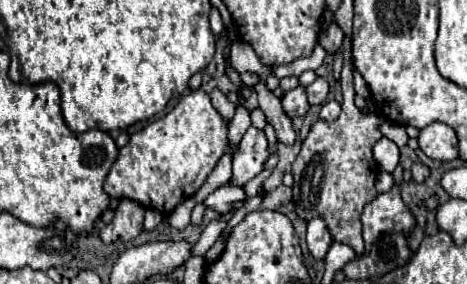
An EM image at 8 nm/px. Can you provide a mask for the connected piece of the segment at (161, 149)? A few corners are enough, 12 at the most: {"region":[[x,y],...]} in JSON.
{"region":[[207,92],[133,134],[111,198],[169,214],[223,152],[229,124]]}

